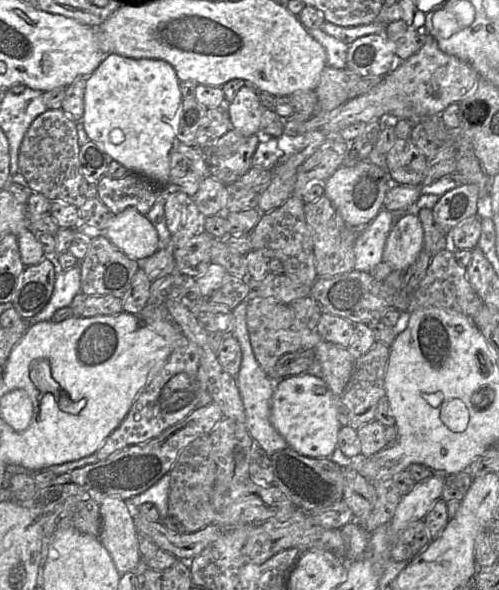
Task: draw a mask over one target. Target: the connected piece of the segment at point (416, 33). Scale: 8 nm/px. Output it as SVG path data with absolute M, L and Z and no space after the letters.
M400 19L386 26L385 36L395 46L396 60L405 61L420 50L428 35L424 26L415 28Z

